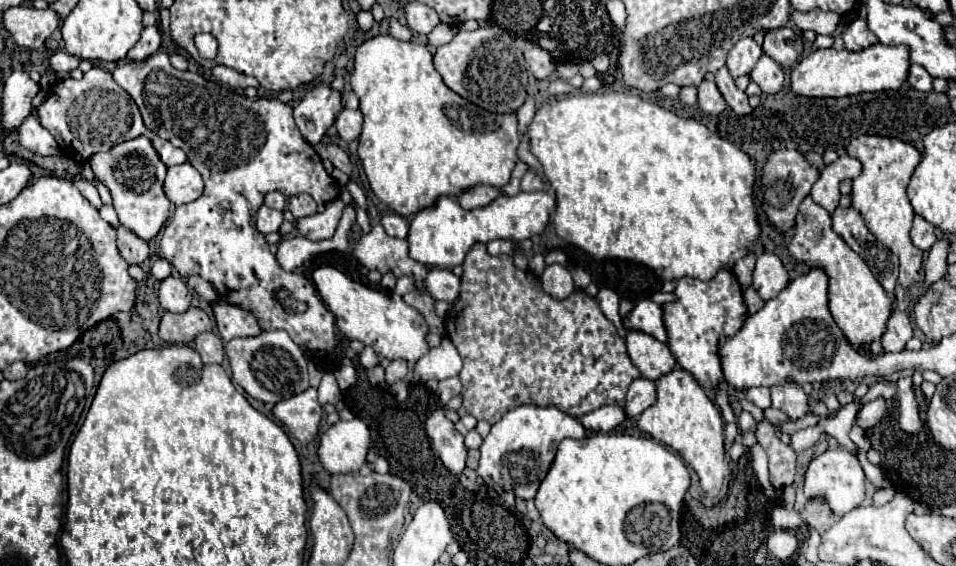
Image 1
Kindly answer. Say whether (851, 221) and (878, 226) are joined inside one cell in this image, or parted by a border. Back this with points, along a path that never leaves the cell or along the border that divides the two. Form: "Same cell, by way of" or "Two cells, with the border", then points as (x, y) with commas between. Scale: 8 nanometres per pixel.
Two cells, with the border (851, 206), (860, 212), (868, 231), (882, 245), (890, 249), (894, 255), (898, 256), (899, 275), (897, 285)

